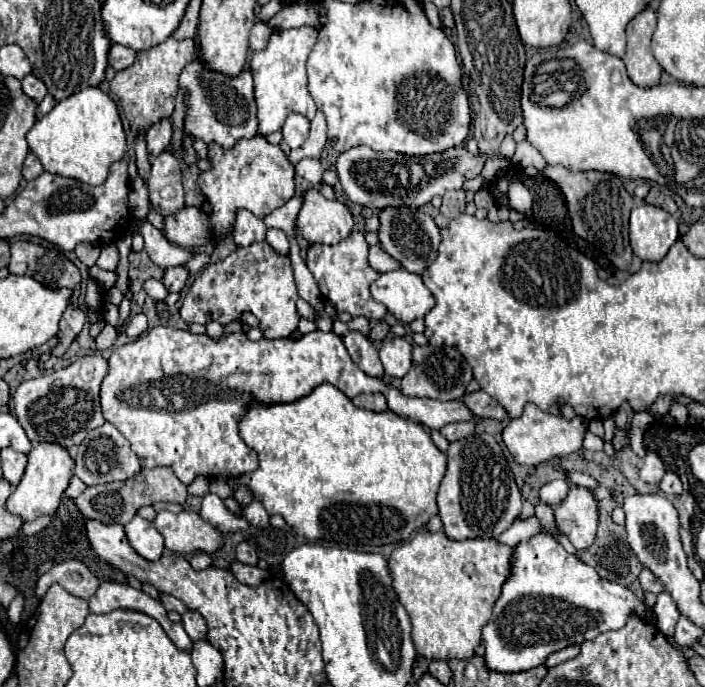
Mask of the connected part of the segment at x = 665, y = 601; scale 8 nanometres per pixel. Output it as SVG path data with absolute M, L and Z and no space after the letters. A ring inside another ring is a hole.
M667 592L658 594L653 609L658 618L656 624L657 629L666 636L673 636L676 620L678 620L680 615L670 594Z

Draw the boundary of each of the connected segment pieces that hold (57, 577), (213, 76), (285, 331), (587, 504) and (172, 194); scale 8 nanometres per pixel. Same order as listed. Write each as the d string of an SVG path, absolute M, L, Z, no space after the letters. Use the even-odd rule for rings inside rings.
M75 559L57 563L51 571L41 575L37 581L37 591L35 591L37 597L43 597L43 593L53 583L59 583L65 591L81 599L91 599L95 589L99 587L99 579L81 561L75 561Z
M195 57L193 63L183 69L179 83L189 91L185 131L191 137L201 139L207 145L215 143L223 149L231 149L239 139L251 139L257 135L257 107L253 97L253 77L249 71L231 79L205 69L205 65Z
M265 241L239 247L221 263L211 263L195 279L181 305L181 319L187 323L217 321L227 325L241 317L243 311L251 311L259 319L259 328L265 339L289 337L299 325L297 303L299 293L293 281L293 269L289 257L279 255Z
M571 487L569 497L557 507L557 529L563 531L575 549L587 549L597 531L597 501L585 487Z
M165 149L151 165L151 175L147 179L151 205L161 213L175 213L183 207L183 185L179 159Z

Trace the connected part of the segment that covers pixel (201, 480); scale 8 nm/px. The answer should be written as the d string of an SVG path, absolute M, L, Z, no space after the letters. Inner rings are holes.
M197 475L197 477L193 479L193 483L191 483L187 489L189 489L191 495L199 495L199 497L203 497L203 495L209 493L209 479L207 479L205 475Z

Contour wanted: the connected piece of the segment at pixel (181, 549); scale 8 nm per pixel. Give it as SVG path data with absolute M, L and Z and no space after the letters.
M157 511L153 525L163 535L165 549L173 553L215 553L221 547L223 535L193 511L183 511L177 515L171 511Z

